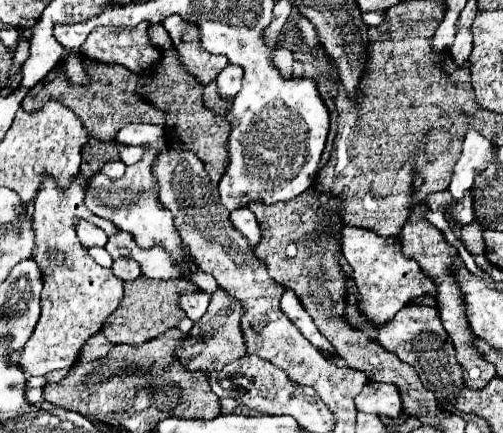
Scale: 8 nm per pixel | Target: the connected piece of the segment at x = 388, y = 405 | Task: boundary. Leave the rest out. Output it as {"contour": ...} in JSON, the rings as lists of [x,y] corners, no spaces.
{"contour":[[[369,381],[365,385],[365,389],[355,399],[355,405],[363,413],[375,413],[375,415],[387,415],[387,417],[397,417],[403,411],[397,387],[377,385],[375,381]]]}

